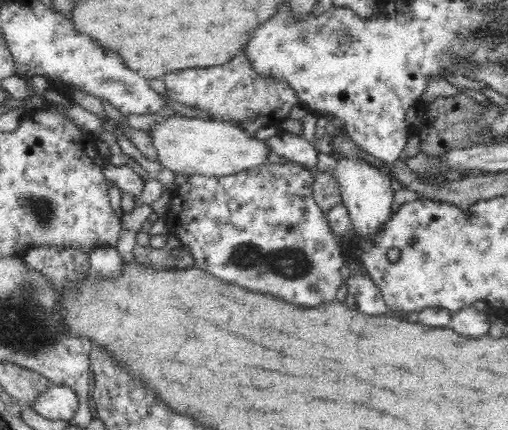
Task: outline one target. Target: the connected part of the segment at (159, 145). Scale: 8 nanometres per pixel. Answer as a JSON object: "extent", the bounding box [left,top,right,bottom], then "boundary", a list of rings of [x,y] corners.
{"extent":[150,115,273,177],"boundary":[[[175,115],[150,128],[150,135],[159,153],[159,163],[173,170],[175,174],[187,176],[205,175],[226,177],[252,171],[269,164],[273,146],[257,139],[239,125],[229,122],[183,118]]]}

